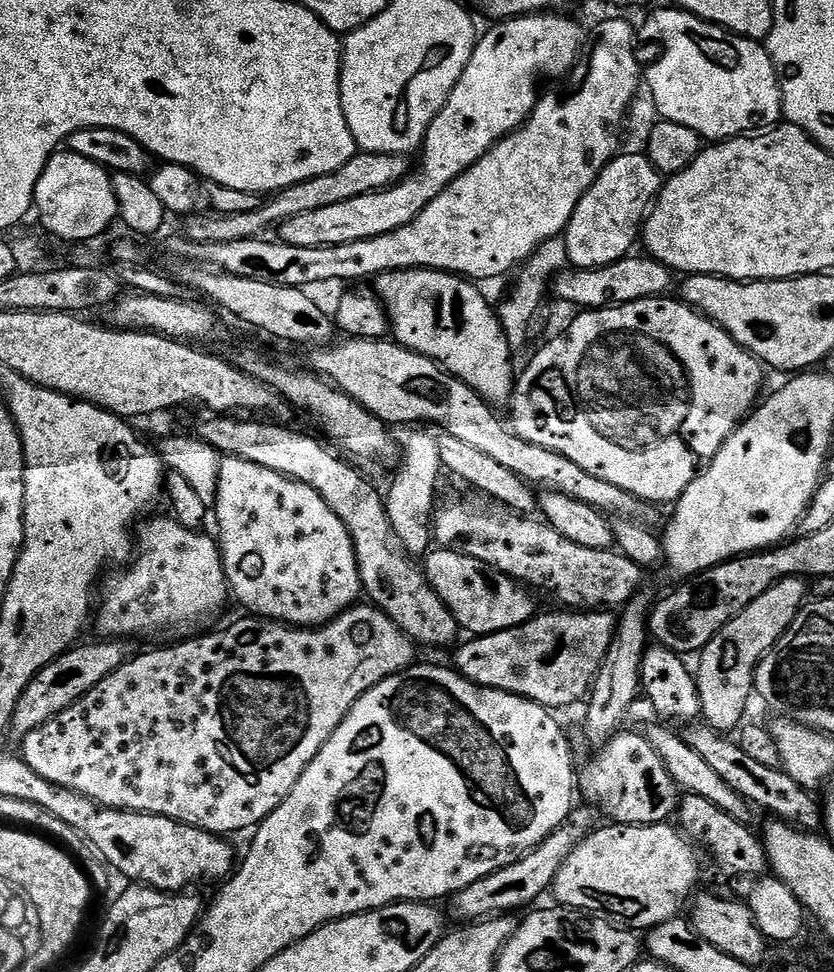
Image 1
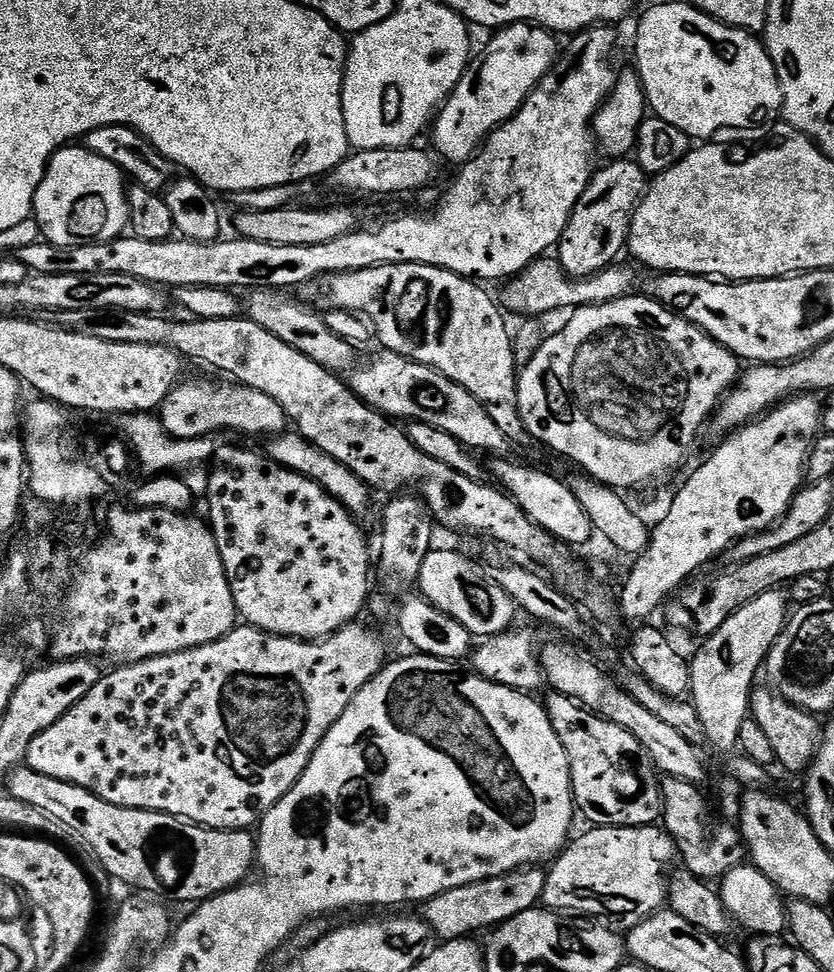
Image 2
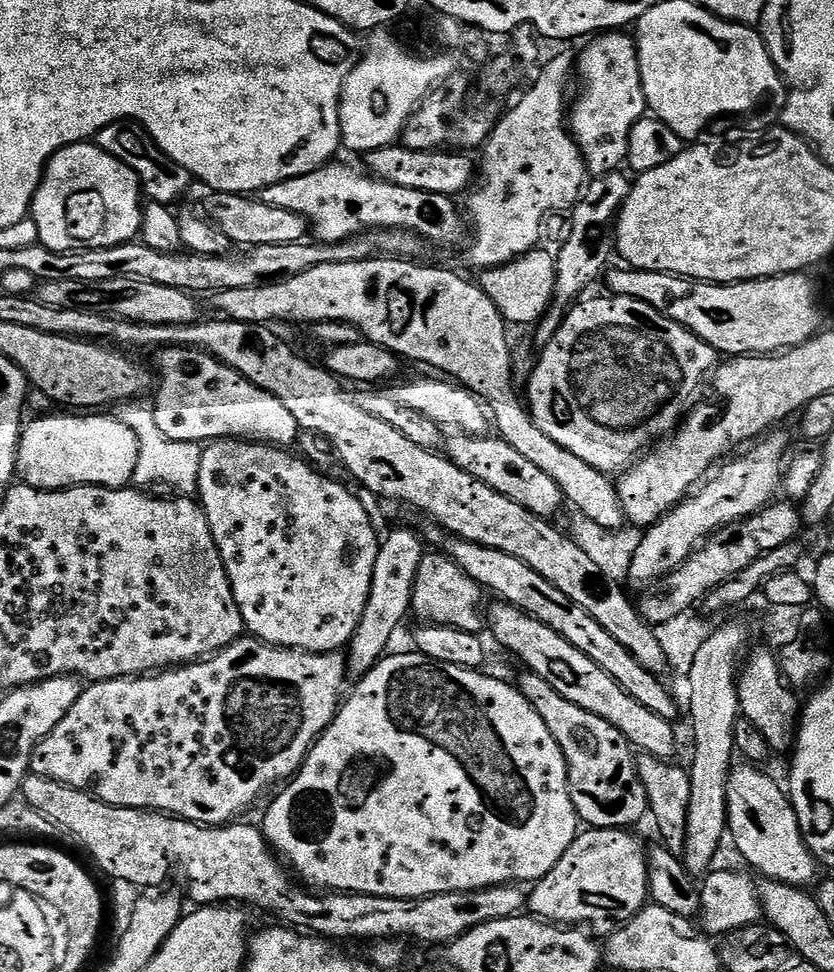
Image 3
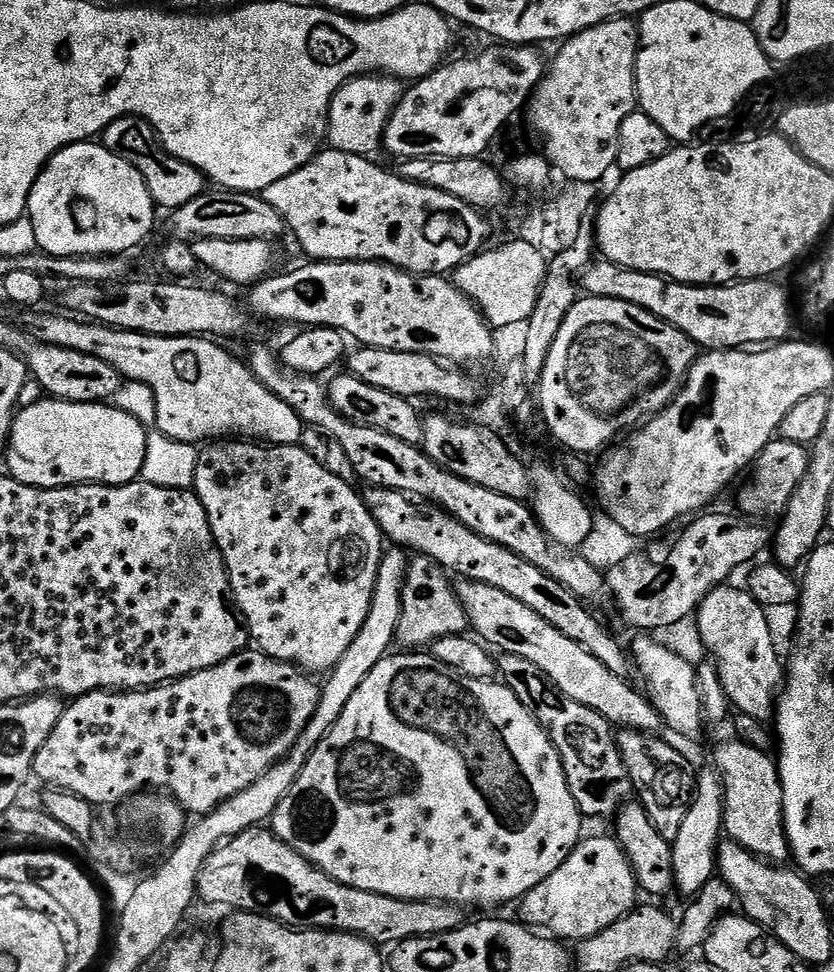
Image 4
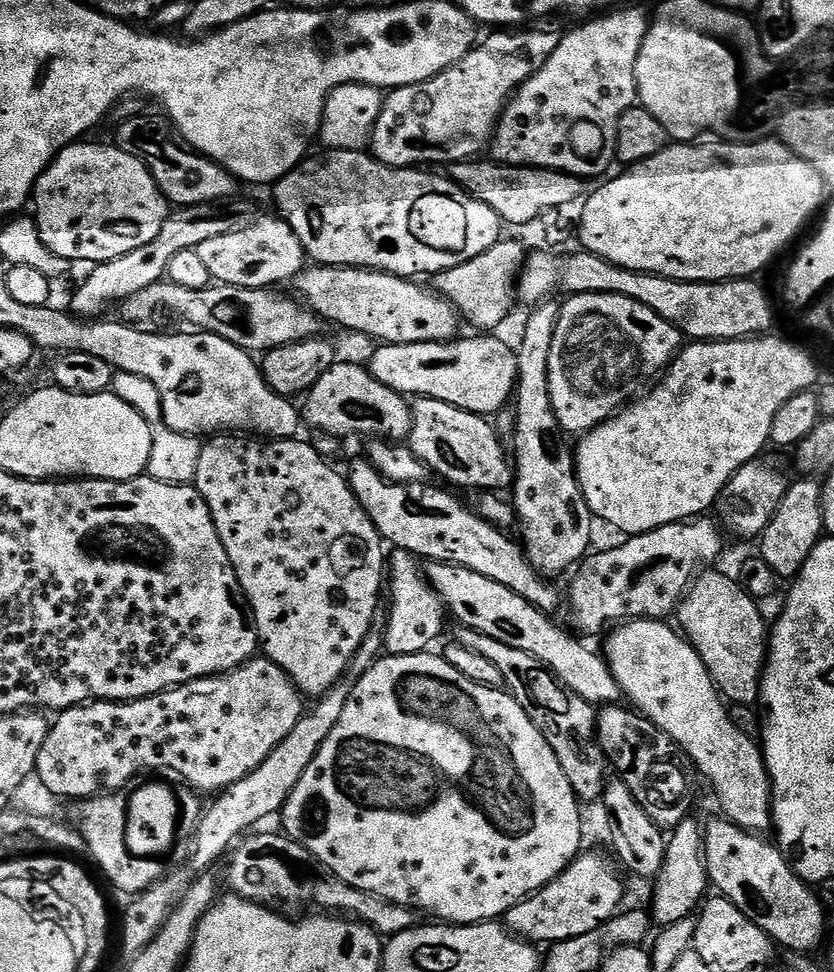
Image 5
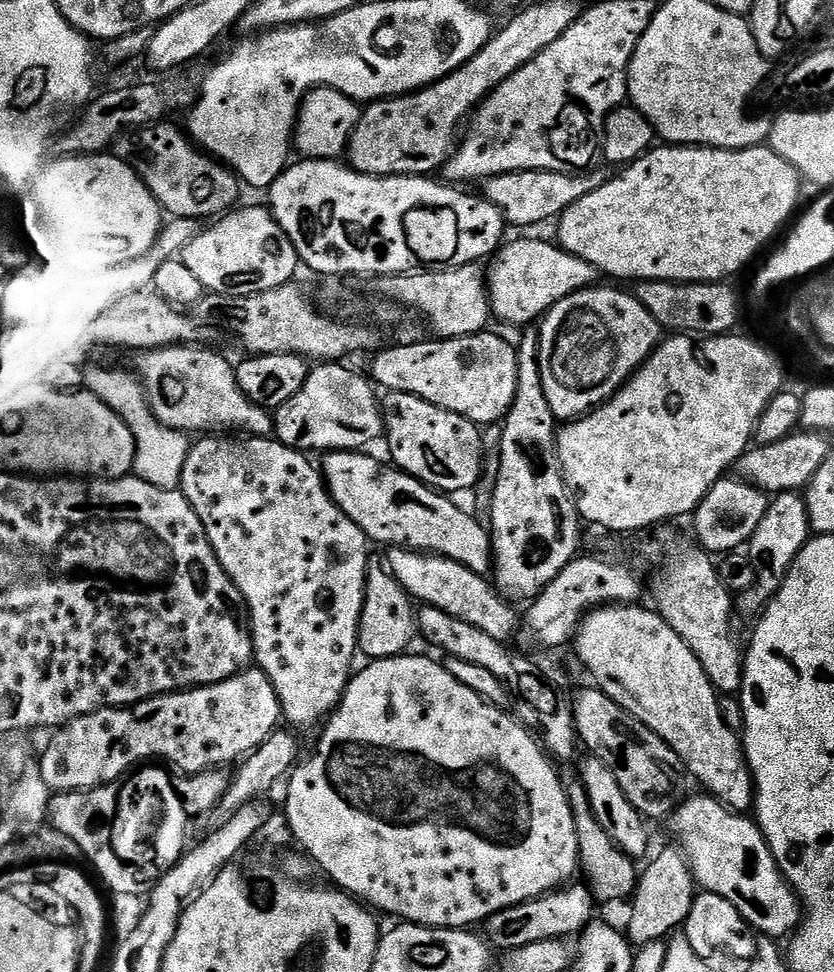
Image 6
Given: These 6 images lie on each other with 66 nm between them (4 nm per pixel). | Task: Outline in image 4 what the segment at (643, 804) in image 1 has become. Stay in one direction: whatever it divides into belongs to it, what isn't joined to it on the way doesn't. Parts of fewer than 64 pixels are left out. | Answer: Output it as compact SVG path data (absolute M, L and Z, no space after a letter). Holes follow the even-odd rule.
M507 654L498 660L498 672L503 683L530 710L530 714L544 727L560 761L564 764L566 782L570 786L570 794L580 807L581 817L608 816L615 817L622 805L629 803L633 795L632 780L628 777L626 766L622 762L622 754L616 745L616 732L606 717L590 710L590 706L582 706L582 702L574 702L534 662L526 662L526 658L518 658Z

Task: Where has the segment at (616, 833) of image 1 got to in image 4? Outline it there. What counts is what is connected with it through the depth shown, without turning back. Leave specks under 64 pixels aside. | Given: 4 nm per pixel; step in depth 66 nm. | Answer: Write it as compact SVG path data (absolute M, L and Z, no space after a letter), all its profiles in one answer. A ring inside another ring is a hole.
M611 835L592 836L581 839L580 843L572 849L566 862L546 878L546 882L538 882L534 890L530 890L524 895L524 899L519 901L520 908L519 919L523 923L536 930L543 930L561 941L579 942L589 940L594 934L606 930L618 918L622 918L627 912L631 912L637 907L638 885L636 883L636 874L632 869L632 862L624 852L624 847L618 843Z

